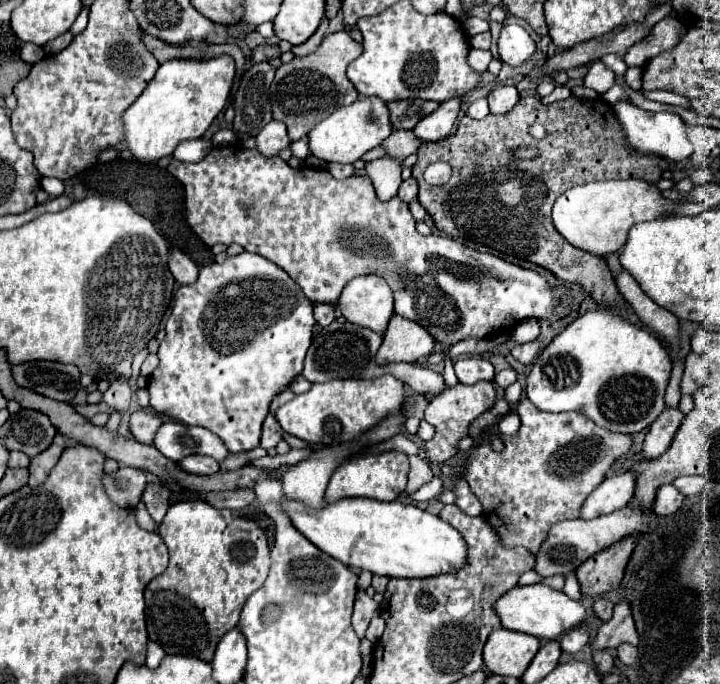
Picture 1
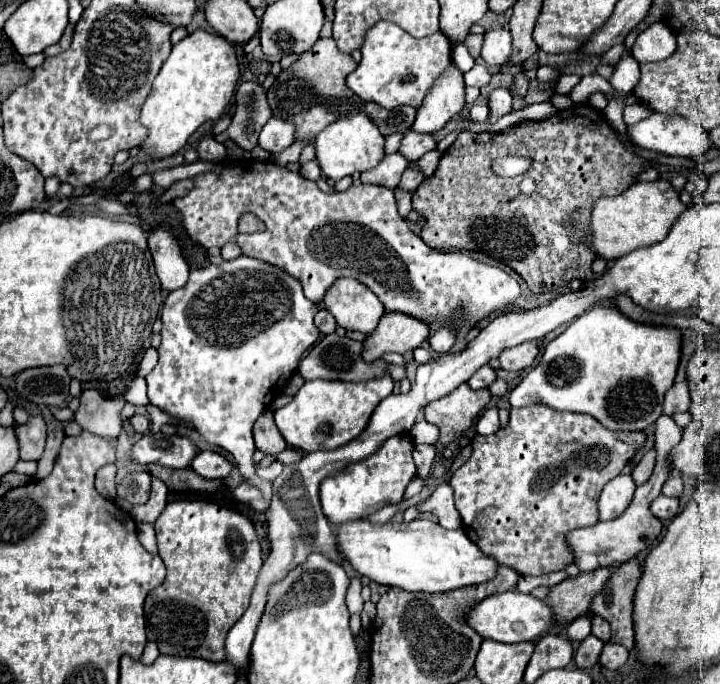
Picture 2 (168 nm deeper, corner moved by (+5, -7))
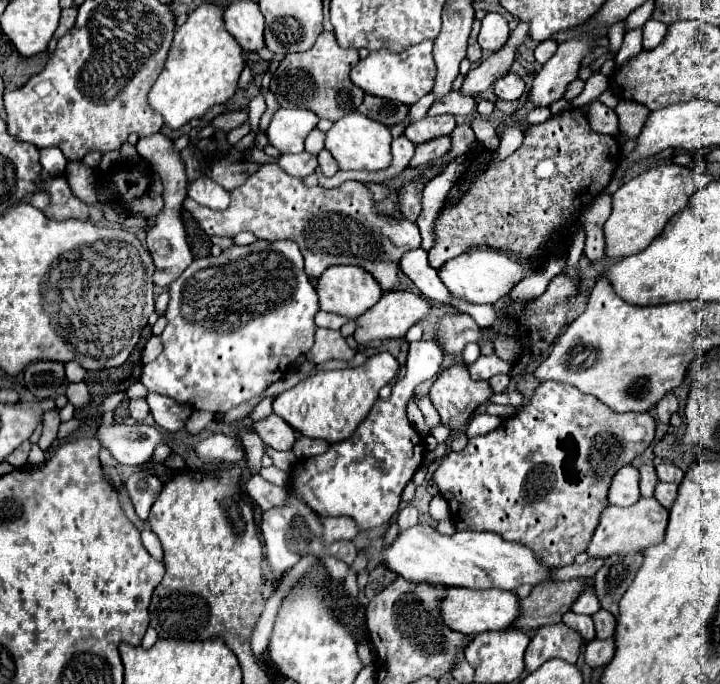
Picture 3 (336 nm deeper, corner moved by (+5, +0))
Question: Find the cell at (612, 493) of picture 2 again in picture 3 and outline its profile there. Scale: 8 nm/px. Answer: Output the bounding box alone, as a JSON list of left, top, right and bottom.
[609,464,641,506]

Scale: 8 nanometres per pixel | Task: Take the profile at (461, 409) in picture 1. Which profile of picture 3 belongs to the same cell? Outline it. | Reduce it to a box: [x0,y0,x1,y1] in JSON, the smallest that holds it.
[431,364,493,428]

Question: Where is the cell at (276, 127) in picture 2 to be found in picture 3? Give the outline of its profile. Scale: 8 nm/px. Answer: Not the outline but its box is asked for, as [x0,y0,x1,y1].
[267,108,319,154]

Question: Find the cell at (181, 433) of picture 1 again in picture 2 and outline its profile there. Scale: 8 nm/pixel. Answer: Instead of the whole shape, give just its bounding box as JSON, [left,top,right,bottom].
[129,433,199,469]

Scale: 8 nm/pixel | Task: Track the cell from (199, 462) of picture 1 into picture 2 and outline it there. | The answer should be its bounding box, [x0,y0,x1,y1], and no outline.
[191,451,231,479]

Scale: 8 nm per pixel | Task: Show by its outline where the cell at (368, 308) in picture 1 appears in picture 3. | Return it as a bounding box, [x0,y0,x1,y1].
[317,266,383,320]

